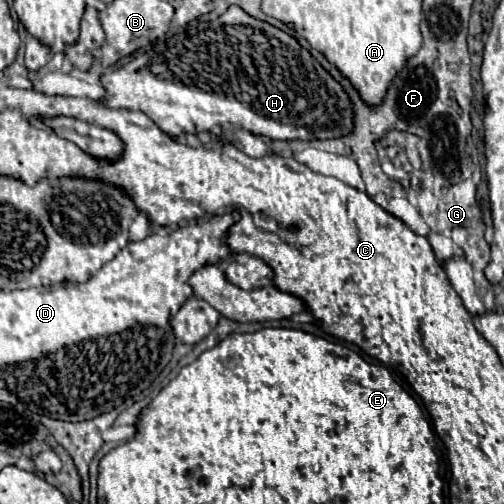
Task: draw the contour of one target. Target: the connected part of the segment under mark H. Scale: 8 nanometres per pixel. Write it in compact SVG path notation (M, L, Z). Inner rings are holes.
M230 6L216 20L190 22L188 26L170 32L170 36L160 38L152 42L152 46L142 48L122 68L110 74L102 74L100 82L106 90L100 102L106 108L140 110L174 140L180 140L186 134L212 132L216 126L222 128L224 124L240 124L244 130L268 136L270 140L304 140L304 142L342 138L354 130L354 108L342 84L334 80L332 74L324 70L294 36L272 24L248 16L240 6ZM210 24L218 24L218 36L222 36L222 44L212 44L216 26Z

